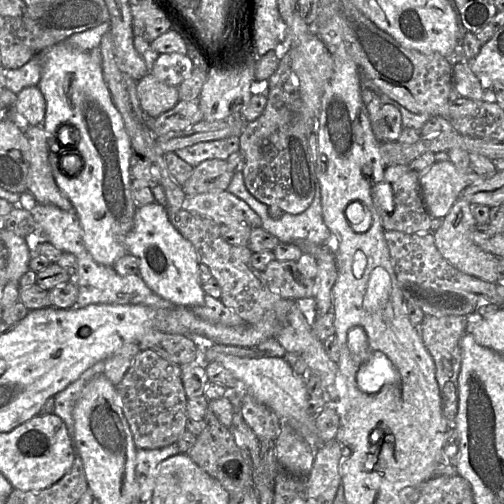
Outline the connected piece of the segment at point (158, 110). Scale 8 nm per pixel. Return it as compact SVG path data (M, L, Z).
M147 73L137 82L140 106L148 119L155 119L172 109L179 101L177 87L167 85Z

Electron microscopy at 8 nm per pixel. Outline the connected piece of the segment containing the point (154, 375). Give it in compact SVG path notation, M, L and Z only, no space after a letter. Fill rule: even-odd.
M141 350L116 389L137 449L160 449L176 444L181 433L186 430L188 419L188 399L180 365L165 360L153 350Z

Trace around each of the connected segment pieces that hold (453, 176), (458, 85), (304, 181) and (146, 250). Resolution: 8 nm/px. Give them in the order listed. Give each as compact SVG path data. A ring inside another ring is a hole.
M435 161L419 178L423 201L432 218L443 219L469 185L481 179L473 171L462 171L451 161Z
M467 61L453 66L453 90L463 98L478 101L496 102L493 83L485 74L477 76L470 69Z
M290 52L269 78L268 100L259 118L248 122L239 136L244 158L241 171L248 191L267 206L277 206L282 213L297 215L311 204L316 185L316 165L309 146L309 136L317 131L313 116L300 96L299 84L290 67Z
M153 202L137 208L133 227L123 242L128 254L138 258L138 275L152 292L175 306L194 307L204 304L206 294L200 283L195 248L171 224L164 206Z

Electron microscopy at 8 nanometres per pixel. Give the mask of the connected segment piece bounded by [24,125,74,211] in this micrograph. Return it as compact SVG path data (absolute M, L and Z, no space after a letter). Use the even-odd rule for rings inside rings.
M28 125L25 135L29 143L28 191L38 204L53 204L73 211L69 199L58 188L48 161L46 136L41 125Z

